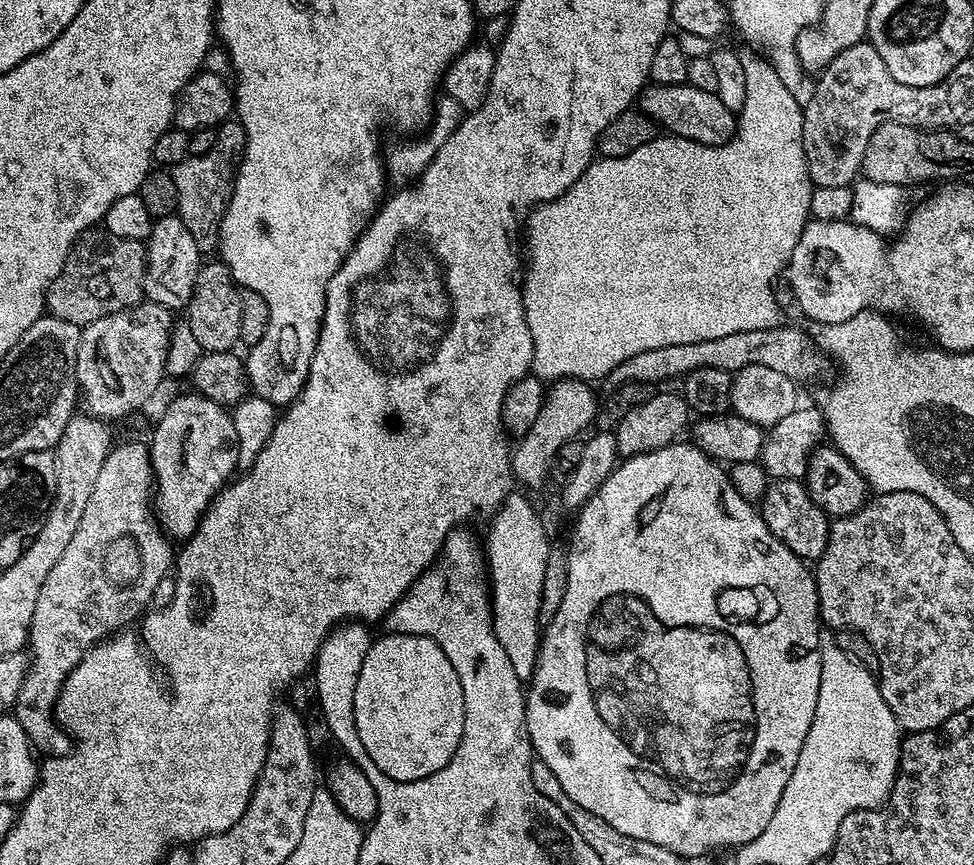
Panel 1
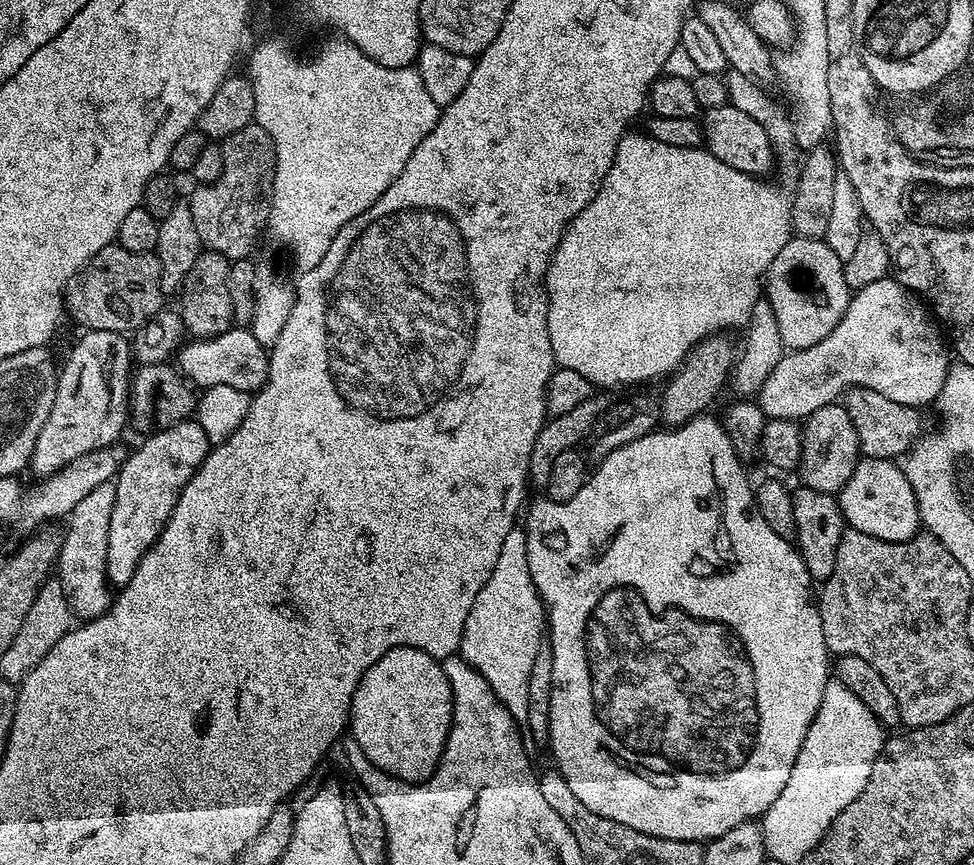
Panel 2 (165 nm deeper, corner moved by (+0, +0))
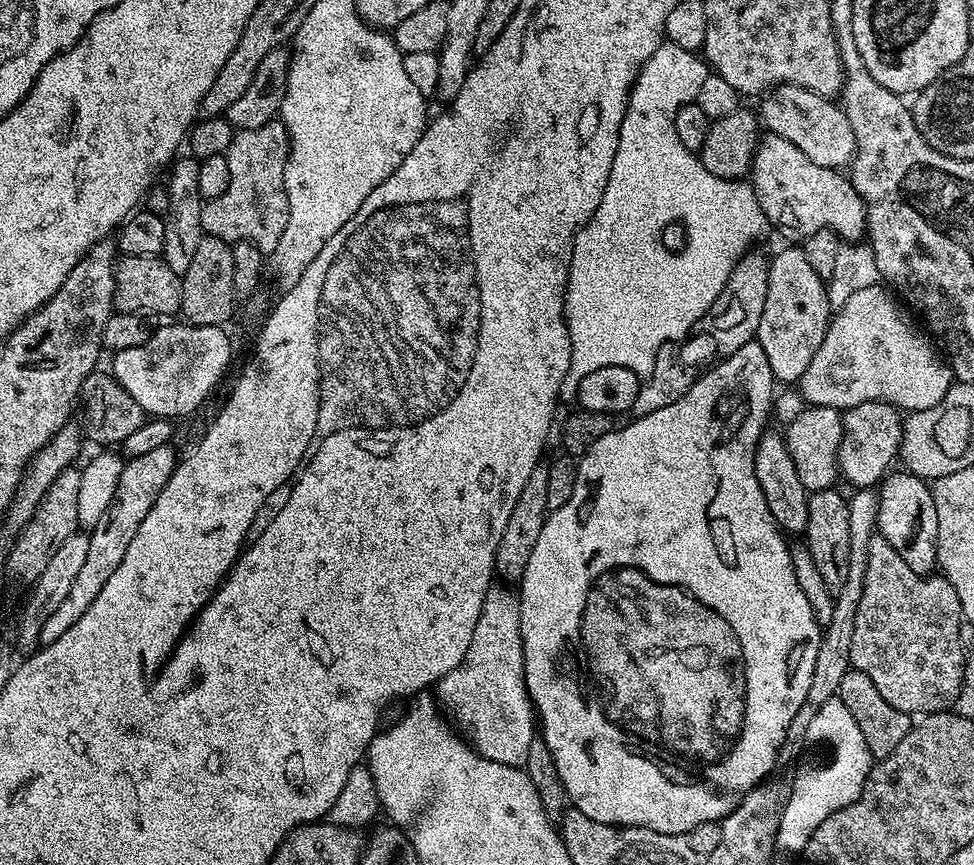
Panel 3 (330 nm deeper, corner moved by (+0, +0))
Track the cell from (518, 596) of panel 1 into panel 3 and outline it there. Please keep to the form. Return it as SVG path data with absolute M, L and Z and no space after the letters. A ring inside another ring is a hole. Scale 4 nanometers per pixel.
M508 586L489 588L478 626L474 626L474 638L470 638L470 650L450 674L441 678L438 691L441 702L464 723L467 739L481 756L523 769L532 756L532 731L537 731L538 724L524 677L520 600L512 592Z

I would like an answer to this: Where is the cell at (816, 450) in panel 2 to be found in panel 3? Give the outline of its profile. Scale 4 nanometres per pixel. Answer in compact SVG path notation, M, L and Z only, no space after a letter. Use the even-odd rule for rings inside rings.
M885 400L862 402L843 413L844 433L836 463L839 475L853 484L853 489L875 489L885 479L888 467L900 455L904 421L901 409Z

